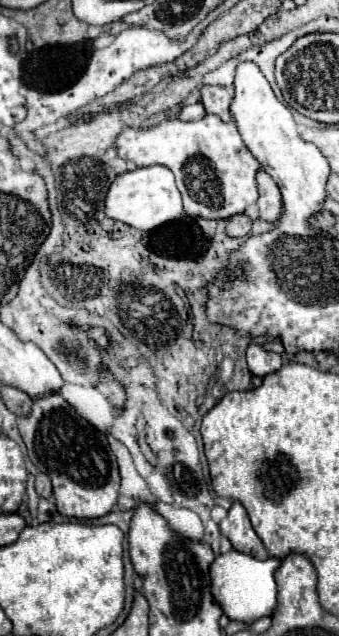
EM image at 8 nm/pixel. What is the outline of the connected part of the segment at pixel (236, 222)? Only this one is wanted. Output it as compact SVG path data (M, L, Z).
M235 214L229 218L227 234L229 236L247 236L251 232L251 218L247 214Z

